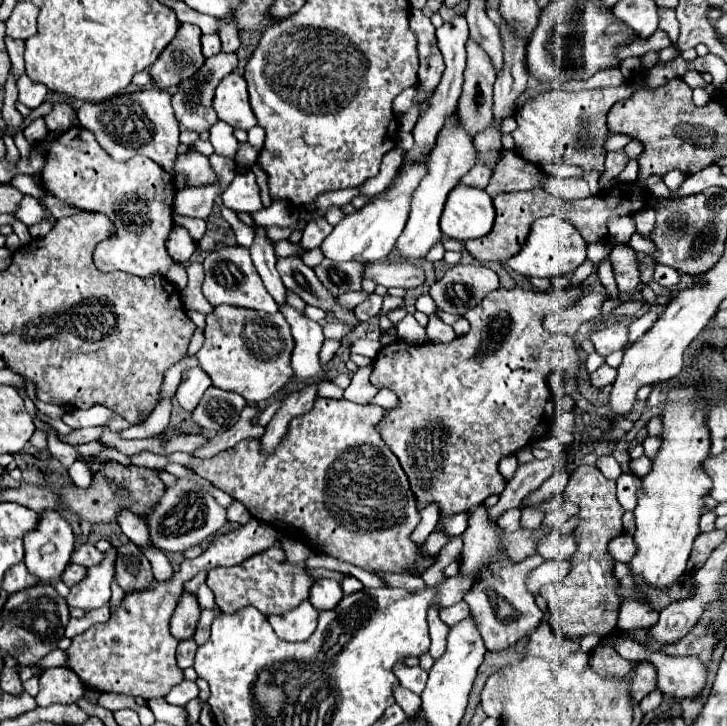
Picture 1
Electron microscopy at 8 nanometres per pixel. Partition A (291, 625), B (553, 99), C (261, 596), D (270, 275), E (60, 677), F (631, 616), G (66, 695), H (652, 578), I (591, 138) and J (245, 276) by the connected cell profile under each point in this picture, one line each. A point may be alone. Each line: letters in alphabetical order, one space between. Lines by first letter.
A
B I
C
D
E G
F
H
J

